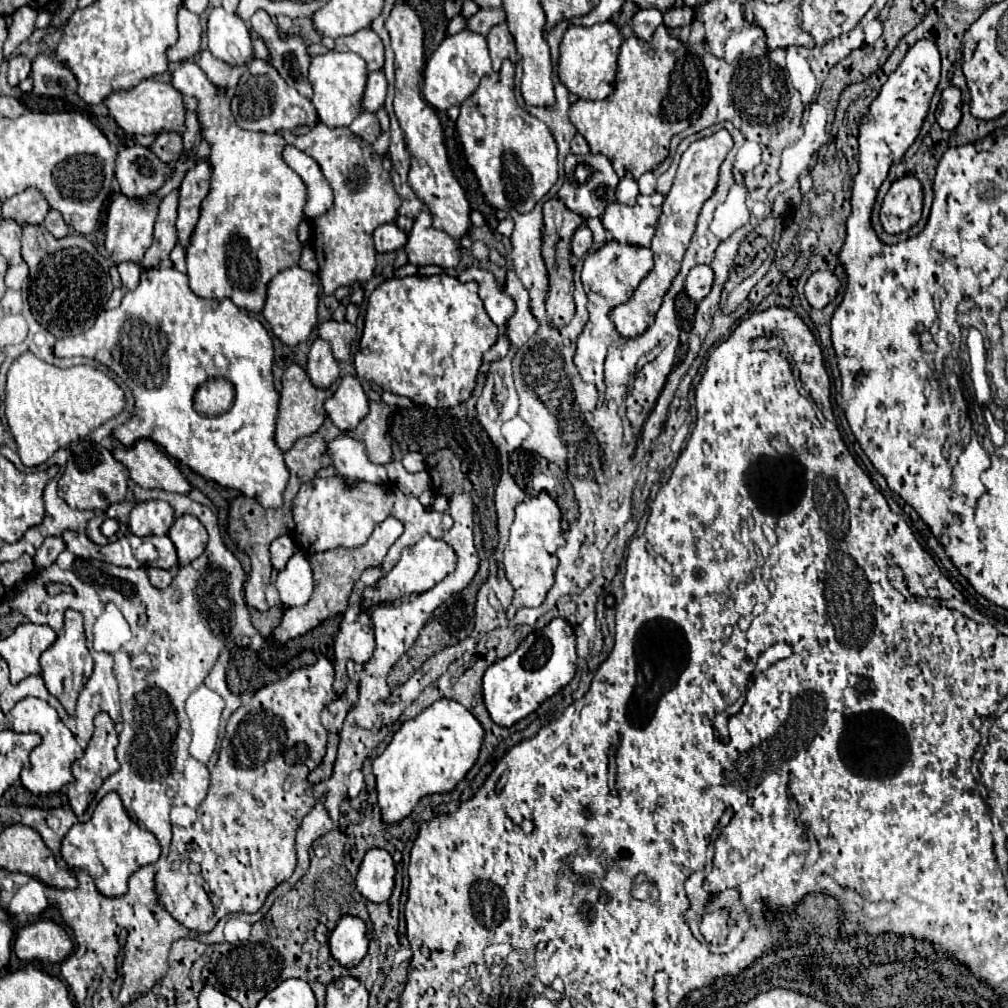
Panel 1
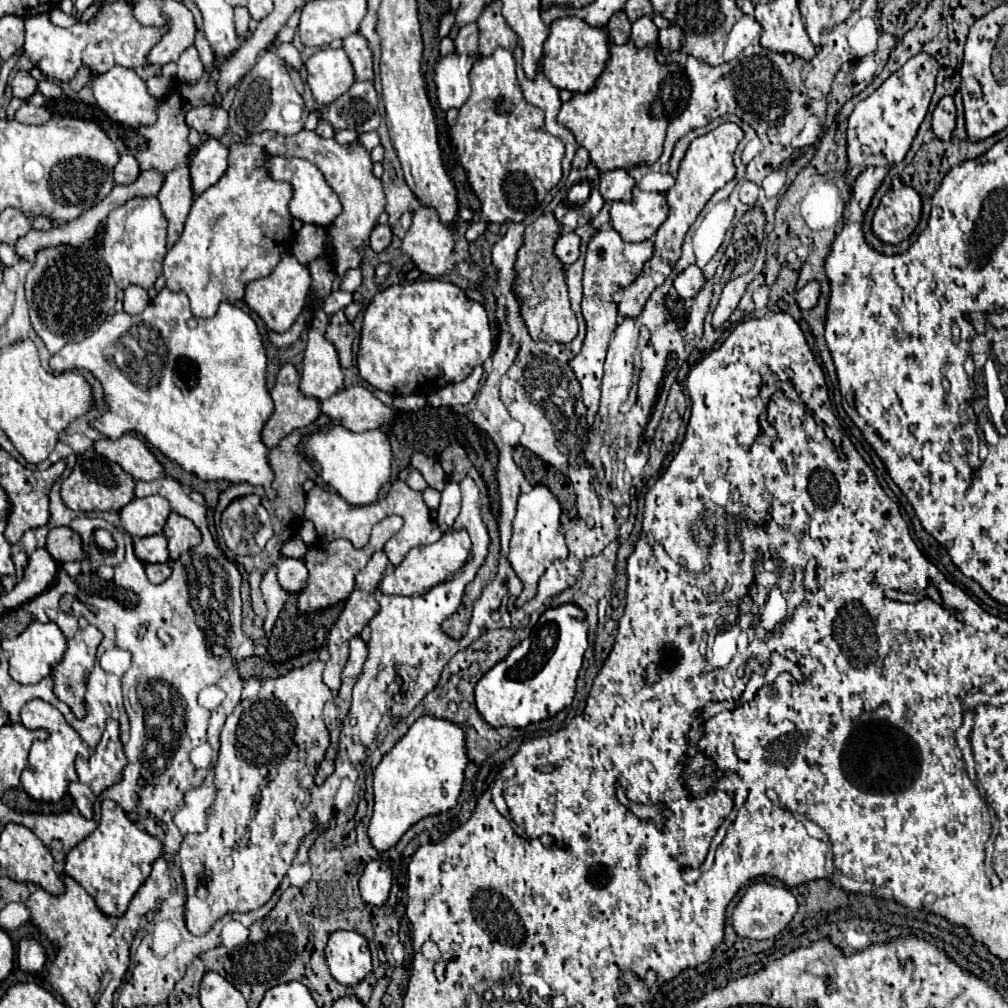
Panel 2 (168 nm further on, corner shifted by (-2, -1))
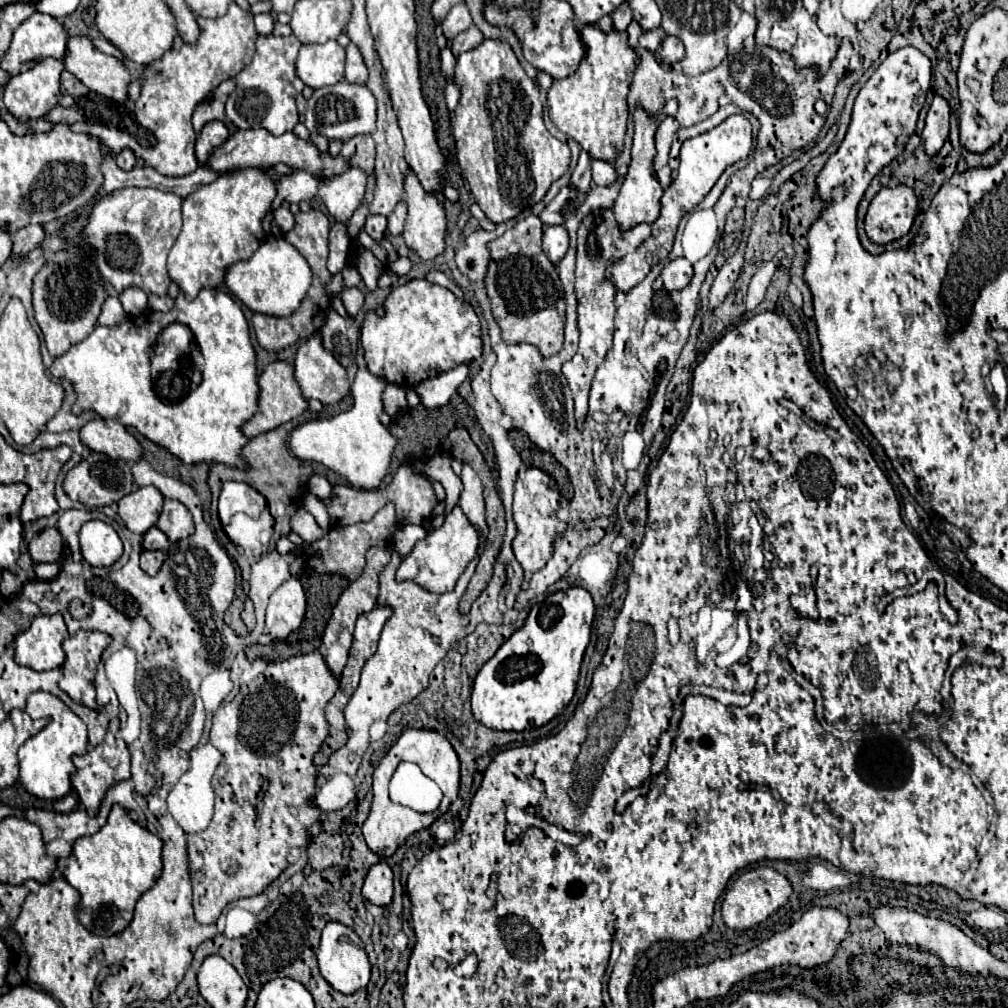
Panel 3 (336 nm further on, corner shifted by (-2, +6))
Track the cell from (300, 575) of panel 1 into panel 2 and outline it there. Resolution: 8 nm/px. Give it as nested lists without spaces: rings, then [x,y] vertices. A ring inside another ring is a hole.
[[[282,559],[278,565],[278,583],[286,593],[300,595],[308,585],[308,569],[298,559]]]

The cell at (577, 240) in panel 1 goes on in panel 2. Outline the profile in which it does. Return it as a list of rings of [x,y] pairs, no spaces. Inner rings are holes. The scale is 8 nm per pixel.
[[[562,233],[556,241],[556,255],[564,265],[574,263],[580,257],[580,237],[576,233]]]

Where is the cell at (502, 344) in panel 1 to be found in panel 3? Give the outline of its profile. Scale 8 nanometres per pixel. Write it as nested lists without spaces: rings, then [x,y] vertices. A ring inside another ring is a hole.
[[[456,368],[456,370],[448,370],[444,374],[438,374],[434,378],[428,378],[424,382],[420,382],[418,386],[414,386],[412,390],[420,396],[420,404],[426,410],[434,410],[440,408],[444,404],[448,404],[448,400],[452,398],[452,394],[456,392],[456,388],[460,386],[460,382],[466,378],[466,368]]]

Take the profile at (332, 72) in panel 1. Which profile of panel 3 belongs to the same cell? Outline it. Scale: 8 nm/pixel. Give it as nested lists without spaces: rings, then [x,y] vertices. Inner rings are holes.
[[[336,40],[302,44],[296,58],[296,74],[312,90],[334,86],[344,76],[344,48]]]

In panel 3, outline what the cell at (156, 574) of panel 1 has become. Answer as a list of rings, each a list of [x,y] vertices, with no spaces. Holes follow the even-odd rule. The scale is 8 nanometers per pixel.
[[[144,550],[144,552],[140,554],[140,568],[142,568],[146,574],[150,574],[150,576],[154,576],[154,574],[160,570],[162,562],[164,562],[164,552],[160,552],[160,550],[156,550],[156,552]]]

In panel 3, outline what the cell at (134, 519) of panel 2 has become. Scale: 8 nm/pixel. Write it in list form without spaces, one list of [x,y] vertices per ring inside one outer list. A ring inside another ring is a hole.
[[[138,488],[118,502],[118,516],[130,532],[144,534],[156,524],[162,512],[162,500],[164,498],[158,488]]]

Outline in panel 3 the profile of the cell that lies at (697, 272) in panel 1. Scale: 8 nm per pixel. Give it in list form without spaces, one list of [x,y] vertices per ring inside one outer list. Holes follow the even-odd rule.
[[[676,258],[676,260],[670,260],[664,268],[662,268],[662,274],[660,274],[662,282],[664,282],[664,288],[668,292],[672,290],[682,290],[688,286],[690,278],[692,278],[692,264],[686,260],[686,258]]]

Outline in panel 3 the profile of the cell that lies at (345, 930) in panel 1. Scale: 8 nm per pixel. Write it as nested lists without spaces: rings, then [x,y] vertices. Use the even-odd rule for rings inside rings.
[[[328,922],[328,926],[324,926],[320,946],[316,950],[316,960],[322,978],[342,994],[354,994],[370,982],[370,962],[364,944],[358,938],[358,934],[342,922]]]

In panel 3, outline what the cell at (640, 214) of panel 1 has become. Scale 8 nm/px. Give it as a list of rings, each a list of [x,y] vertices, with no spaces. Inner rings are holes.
[[[668,100],[664,104],[664,108],[656,114],[650,114],[646,112],[644,108],[636,108],[634,112],[634,142],[632,142],[632,162],[628,166],[628,174],[622,182],[622,188],[620,188],[620,194],[614,202],[614,216],[616,216],[616,222],[620,226],[620,230],[630,230],[632,226],[640,224],[640,222],[648,222],[652,224],[658,214],[660,214],[660,198],[662,198],[662,186],[660,182],[656,180],[654,176],[654,154],[656,154],[656,146],[654,146],[654,134],[656,134],[656,126],[660,126],[660,122],[668,116],[668,114],[674,114],[676,112],[676,100]]]

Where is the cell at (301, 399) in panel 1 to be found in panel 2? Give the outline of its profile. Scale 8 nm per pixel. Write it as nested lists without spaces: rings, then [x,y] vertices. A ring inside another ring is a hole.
[[[292,363],[280,369],[270,395],[276,409],[262,431],[266,447],[276,447],[288,433],[308,427],[320,415],[320,403],[300,393],[300,373]]]

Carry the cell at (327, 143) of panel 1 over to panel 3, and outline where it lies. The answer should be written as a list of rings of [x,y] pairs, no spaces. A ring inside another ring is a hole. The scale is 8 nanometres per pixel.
[[[262,128],[260,130],[238,130],[208,156],[204,166],[210,168],[212,172],[220,174],[220,172],[228,172],[234,168],[270,168],[278,162],[288,164],[298,170],[318,174],[318,176],[326,176],[326,178],[338,176],[344,170],[348,170],[348,160],[342,154],[338,154],[336,158],[330,158],[328,152],[320,154],[314,144],[310,144],[302,138],[296,138],[292,132],[286,132],[282,136],[272,136],[268,130],[262,130]]]

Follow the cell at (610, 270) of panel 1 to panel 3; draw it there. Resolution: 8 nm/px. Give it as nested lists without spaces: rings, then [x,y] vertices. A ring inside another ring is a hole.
[[[596,210],[596,212],[590,212],[580,228],[578,228],[578,254],[576,254],[576,300],[578,300],[578,334],[580,334],[580,346],[578,346],[578,352],[574,354],[572,360],[568,360],[562,368],[562,376],[566,378],[570,390],[572,390],[572,396],[574,396],[574,412],[576,412],[576,426],[580,426],[582,430],[582,424],[584,424],[584,418],[586,418],[586,412],[588,412],[588,394],[590,394],[590,384],[592,384],[592,378],[594,378],[594,372],[598,368],[598,364],[604,360],[606,352],[612,348],[612,334],[614,334],[614,314],[616,314],[616,308],[614,308],[614,292],[616,288],[612,286],[612,280],[608,278],[608,268],[612,266],[612,262],[616,262],[618,258],[626,256],[628,252],[636,250],[650,234],[650,224],[640,224],[640,226],[634,226],[632,230],[628,232],[622,232],[614,220],[614,214],[612,210]]]

